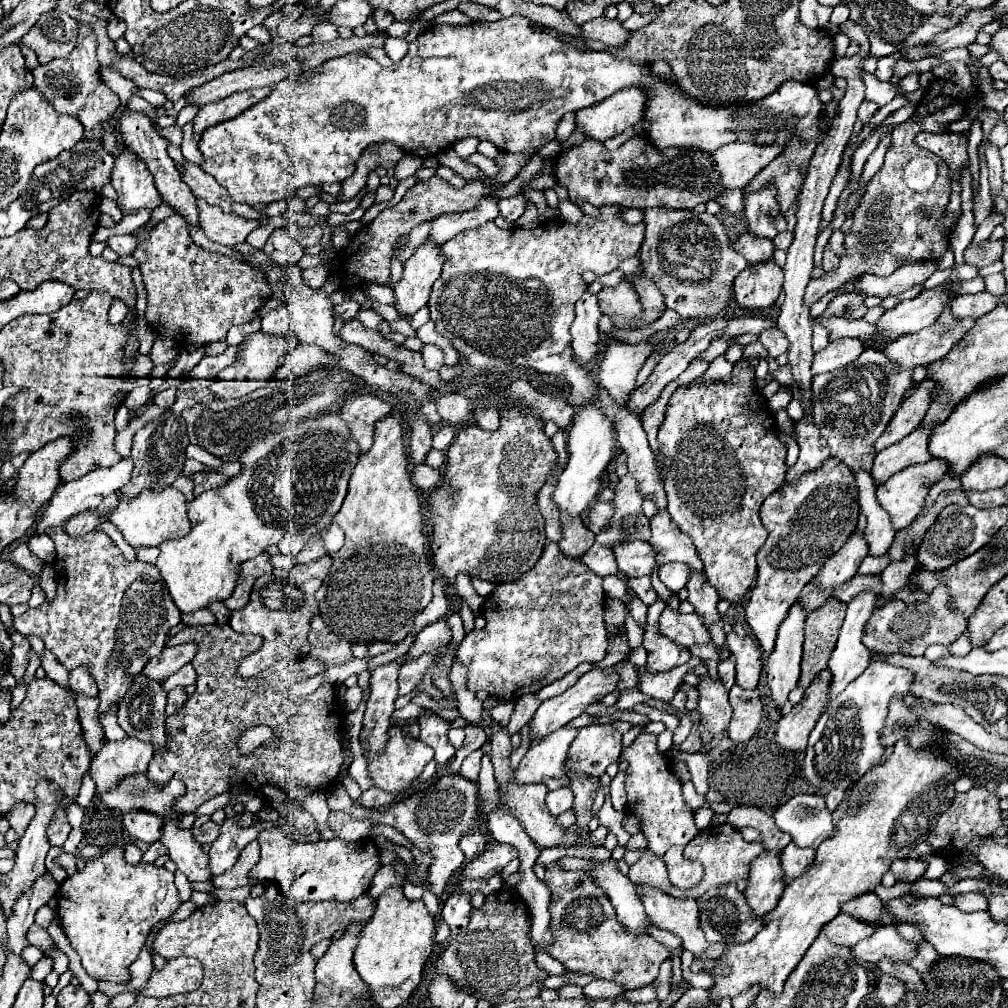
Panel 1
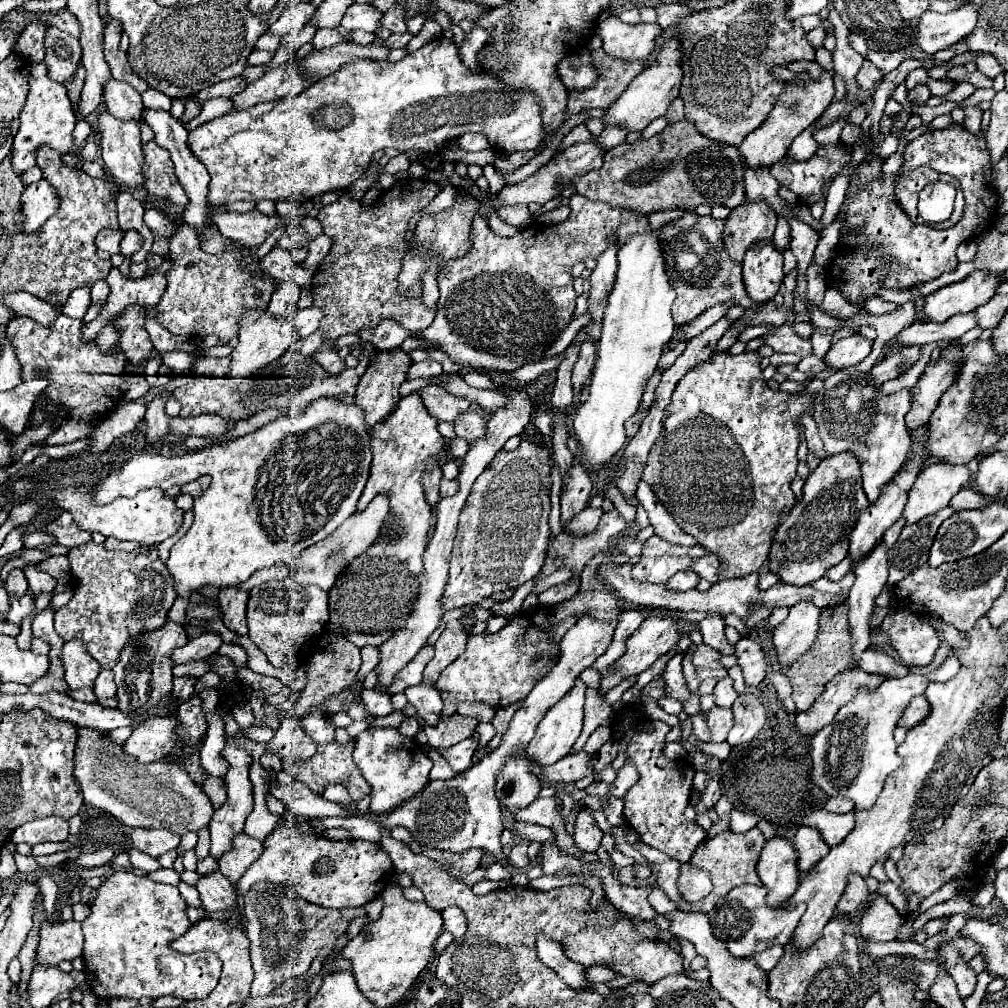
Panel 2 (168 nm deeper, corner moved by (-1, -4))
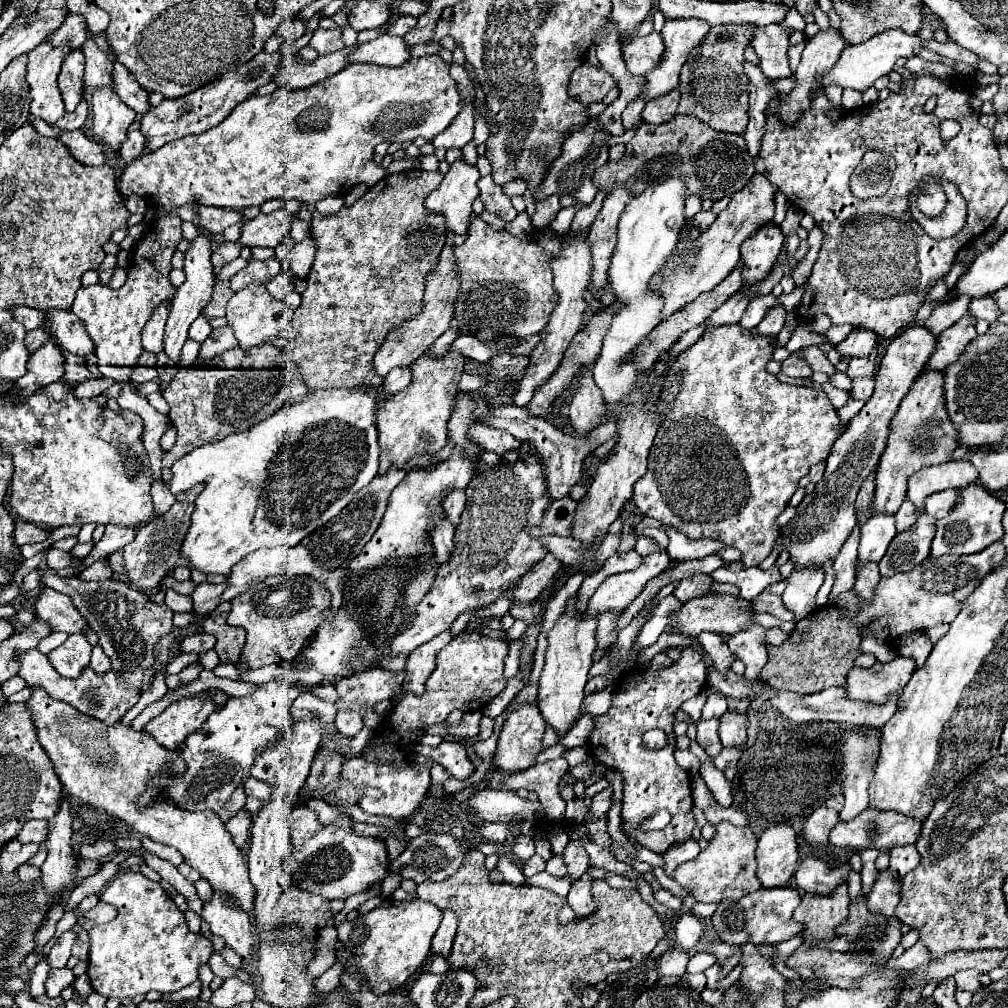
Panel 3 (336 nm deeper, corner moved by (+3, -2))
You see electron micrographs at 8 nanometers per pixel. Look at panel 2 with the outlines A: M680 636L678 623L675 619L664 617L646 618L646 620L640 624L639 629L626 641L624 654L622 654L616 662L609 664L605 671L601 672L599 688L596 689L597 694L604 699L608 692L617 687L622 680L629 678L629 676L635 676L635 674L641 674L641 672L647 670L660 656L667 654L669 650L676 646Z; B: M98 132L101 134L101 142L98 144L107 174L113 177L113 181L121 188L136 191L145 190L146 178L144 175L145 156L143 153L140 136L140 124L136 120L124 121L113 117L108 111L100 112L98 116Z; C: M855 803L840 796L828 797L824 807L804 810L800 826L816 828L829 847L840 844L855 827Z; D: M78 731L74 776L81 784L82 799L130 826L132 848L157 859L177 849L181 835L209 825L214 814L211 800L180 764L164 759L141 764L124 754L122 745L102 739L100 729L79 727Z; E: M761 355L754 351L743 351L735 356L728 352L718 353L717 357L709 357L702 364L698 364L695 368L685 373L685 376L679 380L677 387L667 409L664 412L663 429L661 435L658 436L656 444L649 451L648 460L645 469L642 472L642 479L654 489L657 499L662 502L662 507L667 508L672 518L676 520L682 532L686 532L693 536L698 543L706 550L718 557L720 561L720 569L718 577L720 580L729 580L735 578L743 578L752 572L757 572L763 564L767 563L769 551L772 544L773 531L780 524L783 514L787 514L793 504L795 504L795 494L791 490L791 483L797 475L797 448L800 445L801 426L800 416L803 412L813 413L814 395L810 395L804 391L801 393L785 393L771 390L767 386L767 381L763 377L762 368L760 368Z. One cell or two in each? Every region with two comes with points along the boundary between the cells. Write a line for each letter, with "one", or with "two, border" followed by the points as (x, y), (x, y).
A: one
B: one
C: two, border (823, 807), (829, 811), (839, 813), (853, 811)
D: two, border (132, 828), (137, 826), (164, 828), (180, 835)
E: one

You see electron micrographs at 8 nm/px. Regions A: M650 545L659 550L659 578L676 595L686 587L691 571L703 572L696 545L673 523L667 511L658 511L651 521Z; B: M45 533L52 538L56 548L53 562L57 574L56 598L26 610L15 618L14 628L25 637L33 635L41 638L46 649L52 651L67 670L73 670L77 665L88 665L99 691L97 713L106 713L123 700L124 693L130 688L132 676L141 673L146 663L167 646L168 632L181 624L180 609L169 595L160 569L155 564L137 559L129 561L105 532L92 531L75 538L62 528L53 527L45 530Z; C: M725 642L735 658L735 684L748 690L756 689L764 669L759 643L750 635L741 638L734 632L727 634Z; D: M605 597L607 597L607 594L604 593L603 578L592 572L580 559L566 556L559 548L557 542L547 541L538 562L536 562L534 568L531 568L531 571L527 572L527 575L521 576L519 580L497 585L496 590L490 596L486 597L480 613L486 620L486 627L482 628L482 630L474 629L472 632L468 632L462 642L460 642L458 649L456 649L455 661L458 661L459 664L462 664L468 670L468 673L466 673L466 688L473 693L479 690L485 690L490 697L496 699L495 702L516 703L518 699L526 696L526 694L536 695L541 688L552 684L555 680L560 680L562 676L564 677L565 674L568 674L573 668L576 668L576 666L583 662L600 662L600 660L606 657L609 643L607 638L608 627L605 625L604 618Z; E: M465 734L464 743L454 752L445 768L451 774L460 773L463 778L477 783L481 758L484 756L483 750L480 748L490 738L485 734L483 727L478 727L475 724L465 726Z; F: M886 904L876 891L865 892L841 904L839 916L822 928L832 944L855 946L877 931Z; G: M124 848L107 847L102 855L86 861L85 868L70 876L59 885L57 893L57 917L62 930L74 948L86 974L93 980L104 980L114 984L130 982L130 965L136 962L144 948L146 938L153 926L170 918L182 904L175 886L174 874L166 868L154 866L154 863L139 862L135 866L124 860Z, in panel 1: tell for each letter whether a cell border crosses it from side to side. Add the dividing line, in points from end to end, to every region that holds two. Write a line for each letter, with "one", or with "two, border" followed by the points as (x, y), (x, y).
A: two, border (659, 565), (666, 562), (680, 561), (691, 570)
B: one
C: one
D: one
E: two, border (479, 749), (475, 749), (462, 761), (459, 765), (459, 772)
F: two, border (840, 911), (859, 918), (877, 924)
G: one

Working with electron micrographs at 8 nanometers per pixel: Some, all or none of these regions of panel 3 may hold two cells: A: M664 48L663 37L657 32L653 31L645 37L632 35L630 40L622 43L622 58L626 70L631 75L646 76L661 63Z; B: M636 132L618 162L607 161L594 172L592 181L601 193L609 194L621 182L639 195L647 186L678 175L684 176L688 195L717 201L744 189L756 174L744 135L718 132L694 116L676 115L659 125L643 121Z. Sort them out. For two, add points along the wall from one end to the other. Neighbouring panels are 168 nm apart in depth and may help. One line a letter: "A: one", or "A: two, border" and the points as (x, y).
A: one
B: one

